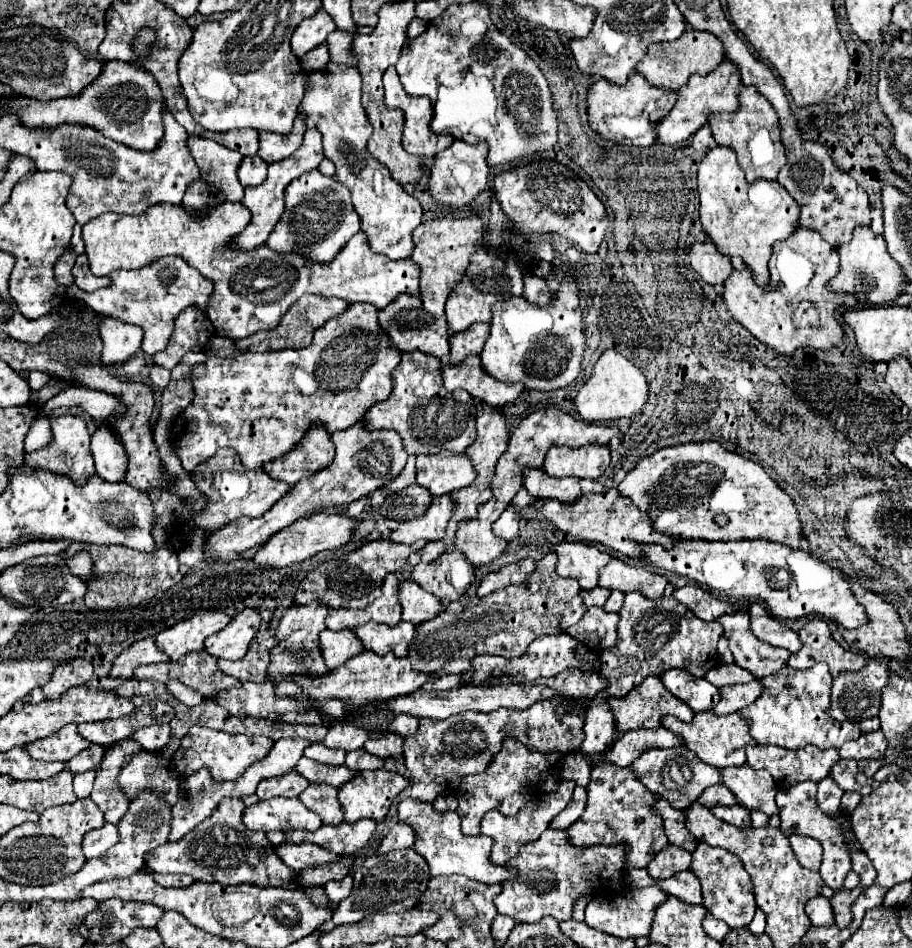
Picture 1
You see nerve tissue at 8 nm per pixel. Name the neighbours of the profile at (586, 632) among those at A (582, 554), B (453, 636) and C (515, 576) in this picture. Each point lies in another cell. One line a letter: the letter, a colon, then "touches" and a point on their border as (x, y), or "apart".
A: apart
B: touches (576, 622)
C: apart

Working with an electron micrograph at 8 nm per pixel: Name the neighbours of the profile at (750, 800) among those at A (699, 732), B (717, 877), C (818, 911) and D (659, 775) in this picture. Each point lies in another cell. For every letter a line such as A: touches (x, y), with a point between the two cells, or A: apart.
A: touches (733, 766)
B: apart
C: apart
D: touches (721, 774)

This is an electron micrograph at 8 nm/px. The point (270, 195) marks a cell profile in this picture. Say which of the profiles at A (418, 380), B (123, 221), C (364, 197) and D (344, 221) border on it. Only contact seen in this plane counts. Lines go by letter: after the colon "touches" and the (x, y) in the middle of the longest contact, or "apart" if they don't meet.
A: apart
B: touches (242, 231)
C: touches (321, 139)
D: touches (284, 201)

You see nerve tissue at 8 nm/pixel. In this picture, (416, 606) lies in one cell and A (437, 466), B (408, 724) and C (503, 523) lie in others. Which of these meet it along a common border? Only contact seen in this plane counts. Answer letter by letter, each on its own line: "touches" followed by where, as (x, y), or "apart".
A: apart
B: apart
C: apart

